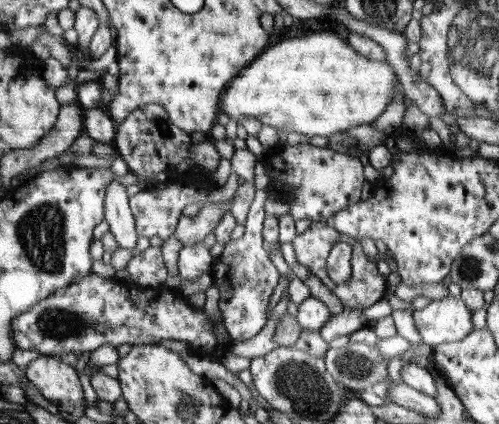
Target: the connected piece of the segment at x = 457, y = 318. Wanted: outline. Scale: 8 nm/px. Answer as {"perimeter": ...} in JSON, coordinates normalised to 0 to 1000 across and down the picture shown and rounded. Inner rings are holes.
{"perimeter":[[[896,698],[886,708],[866,708],[848,729],[830,729],[826,750],[830,750],[830,764],[834,764],[838,783],[842,783],[846,807],[874,818],[930,800],[950,776],[946,738],[948,733],[934,724],[924,700]]]}

